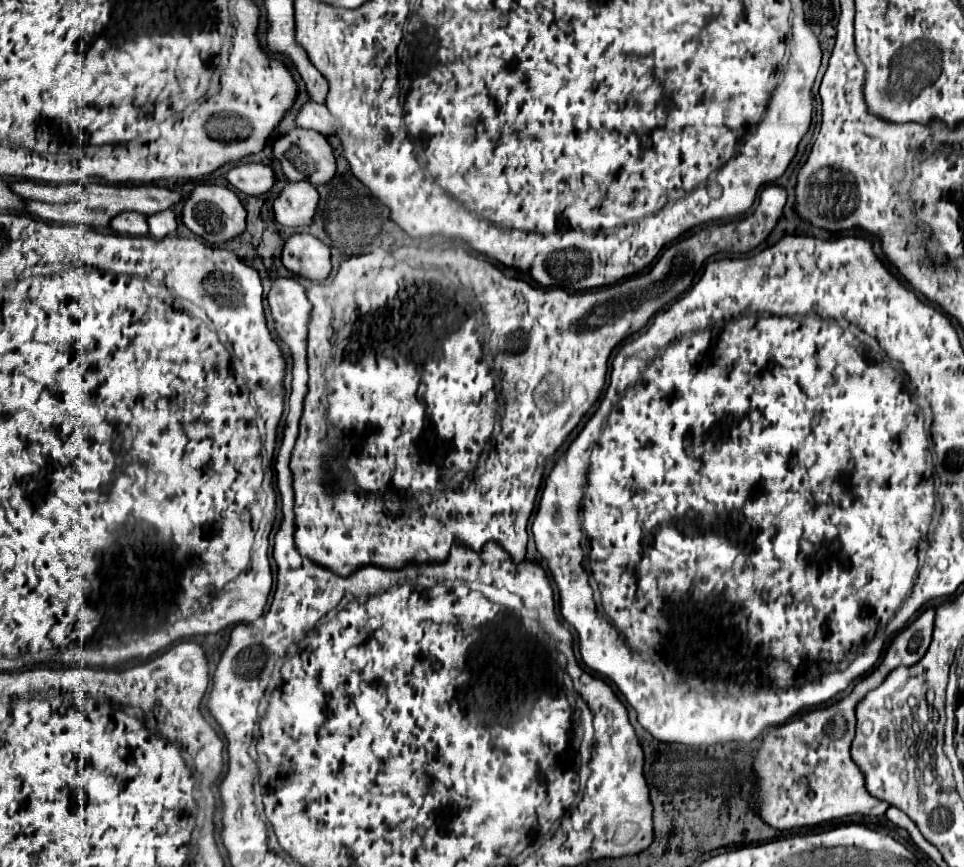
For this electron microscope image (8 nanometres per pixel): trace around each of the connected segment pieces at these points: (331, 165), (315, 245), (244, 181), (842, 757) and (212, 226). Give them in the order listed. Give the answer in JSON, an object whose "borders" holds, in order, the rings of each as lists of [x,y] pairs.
{"borders":[[[[296,126],[296,128],[280,134],[272,142],[272,154],[280,162],[282,172],[288,180],[308,180],[314,186],[326,184],[334,176],[334,170],[336,170],[332,148],[330,148],[328,140],[316,130],[306,130],[306,128]]],[[[296,232],[282,248],[282,264],[294,274],[324,280],[330,274],[330,250],[312,234]]],[[[246,162],[246,164],[232,166],[226,174],[226,180],[240,192],[244,192],[248,196],[258,196],[258,194],[264,194],[272,188],[274,172],[266,164]]],[[[928,608],[890,642],[882,662],[872,674],[864,676],[854,686],[850,696],[832,706],[816,708],[768,732],[760,752],[754,758],[754,770],[760,784],[760,794],[754,800],[754,808],[766,824],[778,830],[790,830],[816,826],[852,814],[882,816],[888,810],[888,802],[874,798],[866,790],[864,774],[850,756],[850,746],[856,734],[856,704],[868,694],[868,690],[878,688],[894,668],[914,666],[922,660],[930,646],[932,626],[934,610]]],[[[198,184],[182,204],[182,222],[194,234],[198,234],[200,238],[204,238],[208,244],[214,244],[214,246],[244,232],[244,228],[246,228],[244,220],[246,220],[246,210],[244,210],[242,202],[230,188],[224,188],[224,186]]]]}

